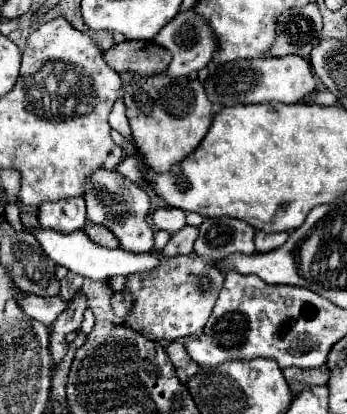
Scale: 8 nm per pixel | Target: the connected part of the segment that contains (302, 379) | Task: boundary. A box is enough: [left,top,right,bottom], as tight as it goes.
[284,367,328,395]

